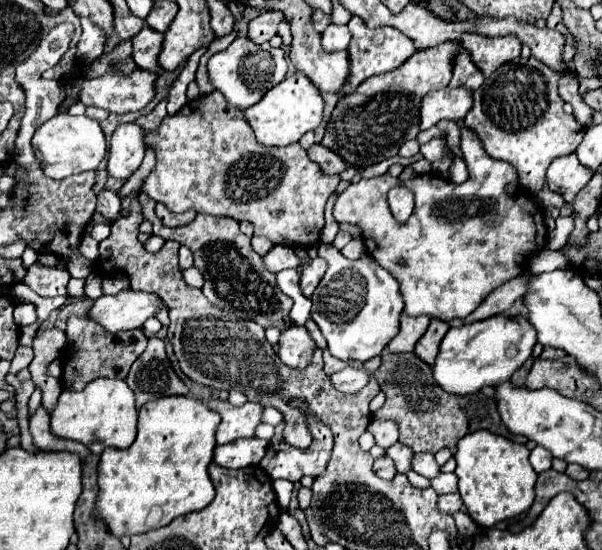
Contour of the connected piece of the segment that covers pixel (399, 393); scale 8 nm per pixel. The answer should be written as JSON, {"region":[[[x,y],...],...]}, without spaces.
{"region":[[[413,351],[411,353],[383,353],[381,367],[373,373],[381,391],[385,393],[387,401],[381,409],[373,413],[375,419],[391,419],[399,425],[399,441],[411,447],[415,453],[435,453],[443,447],[455,451],[455,445],[461,437],[489,429],[497,435],[509,439],[513,435],[501,421],[497,411],[497,401],[483,395],[453,395],[441,389],[433,379],[433,367],[419,359]]]}

